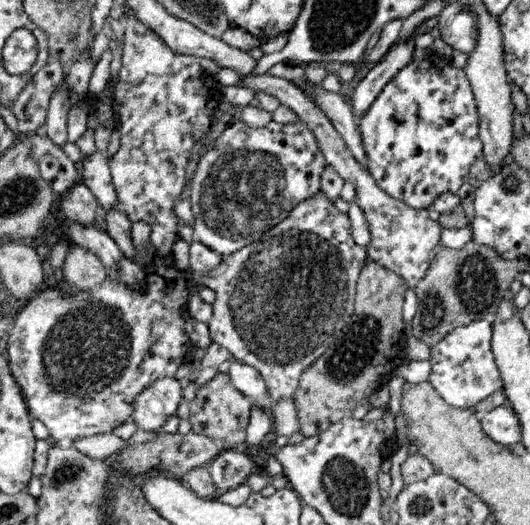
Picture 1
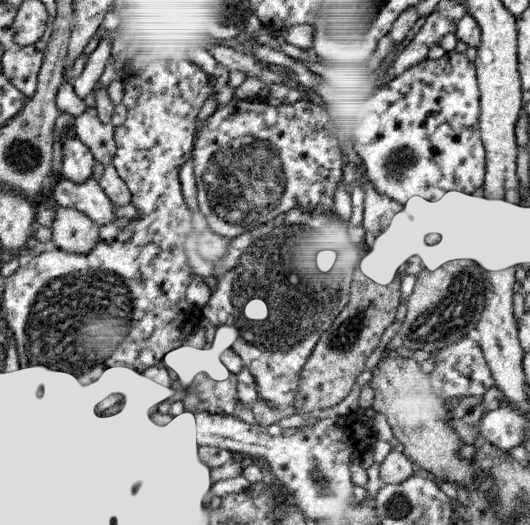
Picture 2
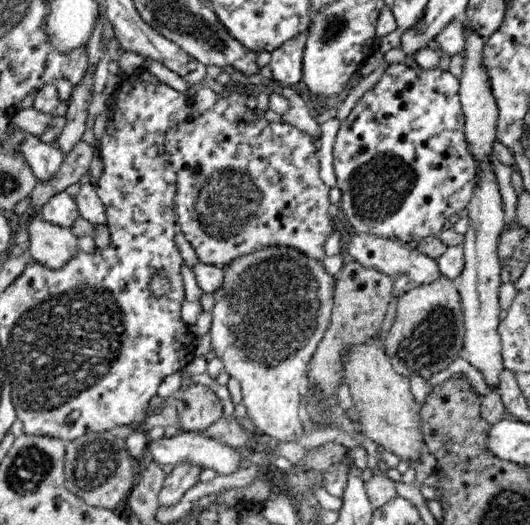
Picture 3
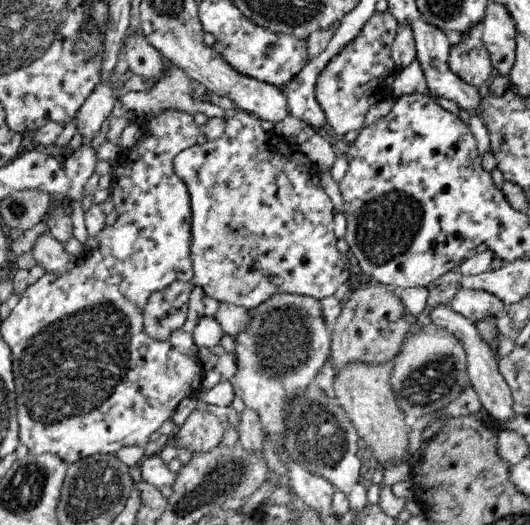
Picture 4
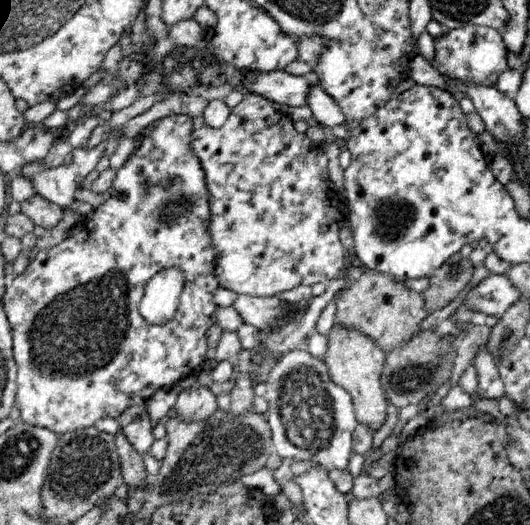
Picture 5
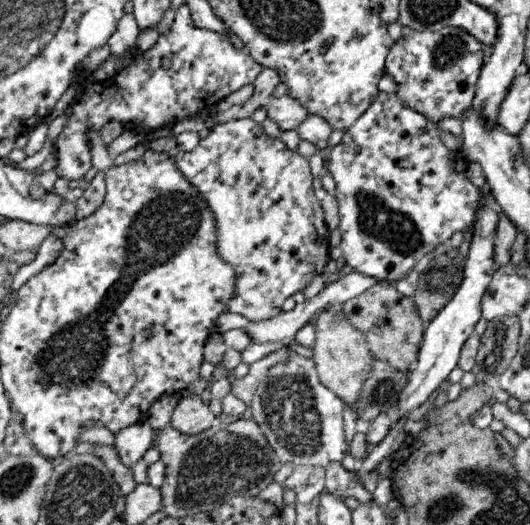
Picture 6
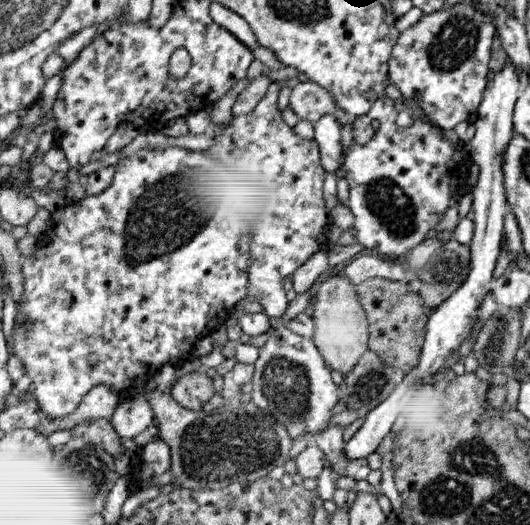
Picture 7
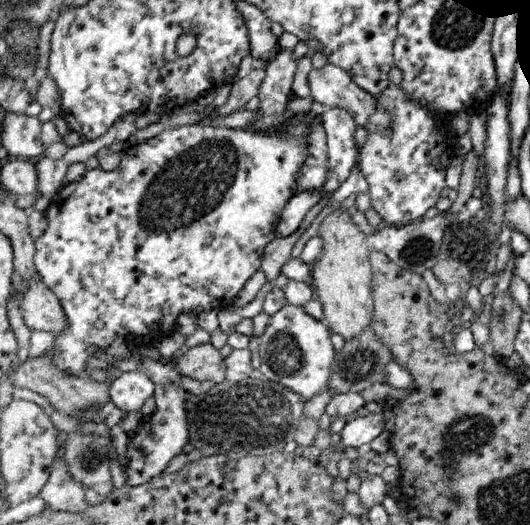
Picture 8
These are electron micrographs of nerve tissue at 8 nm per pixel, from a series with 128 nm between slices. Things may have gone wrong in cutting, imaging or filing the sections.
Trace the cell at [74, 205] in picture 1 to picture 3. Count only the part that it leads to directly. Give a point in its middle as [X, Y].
[46, 161]

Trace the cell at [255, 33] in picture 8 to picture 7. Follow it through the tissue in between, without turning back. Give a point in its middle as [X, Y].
[240, 29]

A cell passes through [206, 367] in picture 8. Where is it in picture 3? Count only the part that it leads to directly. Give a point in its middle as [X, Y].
[198, 407]

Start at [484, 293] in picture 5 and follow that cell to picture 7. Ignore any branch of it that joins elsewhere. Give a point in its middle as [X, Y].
[515, 289]

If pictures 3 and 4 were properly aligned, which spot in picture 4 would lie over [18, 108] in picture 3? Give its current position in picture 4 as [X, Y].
[29, 132]

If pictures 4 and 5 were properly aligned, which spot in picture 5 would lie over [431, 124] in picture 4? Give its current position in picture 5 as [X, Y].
[438, 115]

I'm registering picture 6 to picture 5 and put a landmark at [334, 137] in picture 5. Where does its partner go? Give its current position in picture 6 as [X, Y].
[312, 151]

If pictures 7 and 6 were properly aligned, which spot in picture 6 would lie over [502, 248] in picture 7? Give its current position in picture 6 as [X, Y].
[499, 256]

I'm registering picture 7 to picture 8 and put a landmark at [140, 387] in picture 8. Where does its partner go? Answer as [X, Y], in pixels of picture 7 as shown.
[136, 409]

